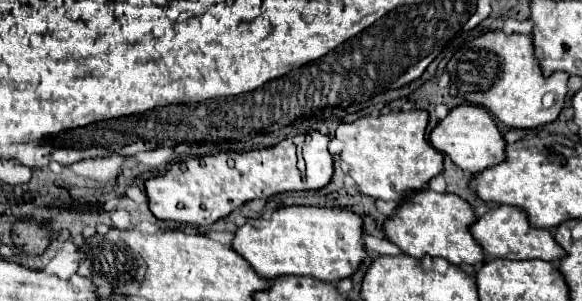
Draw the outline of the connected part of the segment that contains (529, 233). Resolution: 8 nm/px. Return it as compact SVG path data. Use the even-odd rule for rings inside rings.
M501 205L485 213L473 225L473 235L487 255L499 255L501 259L541 259L541 261L559 261L565 257L563 247L553 239L549 229L537 229L529 225L527 213L513 205Z

